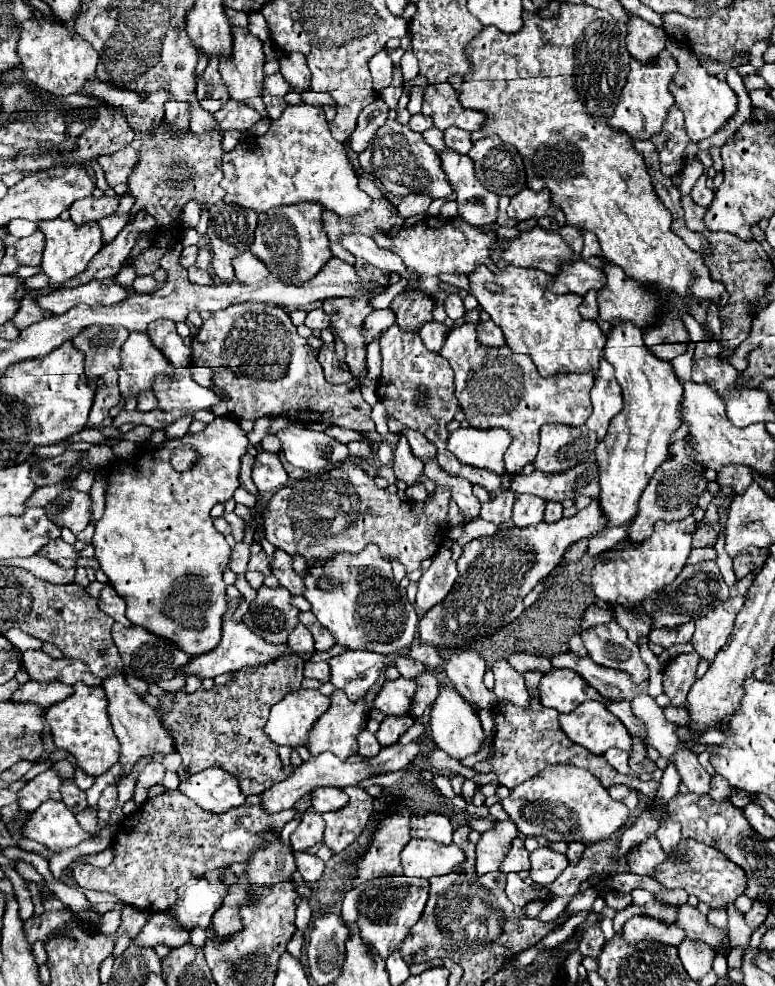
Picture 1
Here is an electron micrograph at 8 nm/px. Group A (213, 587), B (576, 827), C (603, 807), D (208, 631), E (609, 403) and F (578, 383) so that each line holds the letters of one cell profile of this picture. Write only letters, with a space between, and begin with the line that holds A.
A D
B C
E
F

